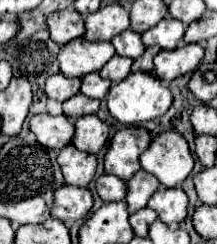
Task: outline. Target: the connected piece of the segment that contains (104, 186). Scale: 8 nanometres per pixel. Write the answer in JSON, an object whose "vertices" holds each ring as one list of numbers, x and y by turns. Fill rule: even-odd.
{"vertices":[[103,174,97,178,95,182,95,190,97,194,101,196,103,202,113,202,113,200,123,200,125,198,125,182,119,180,117,176,111,176,111,174]]}

